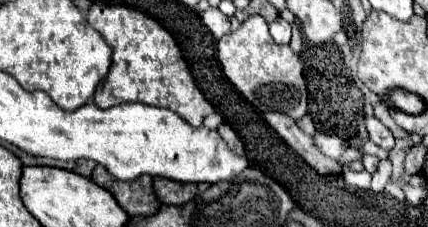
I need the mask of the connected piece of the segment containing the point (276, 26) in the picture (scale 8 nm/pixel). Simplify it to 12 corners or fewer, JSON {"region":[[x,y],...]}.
{"region":[[282,17],[270,23],[276,43],[290,43],[290,23]]}

